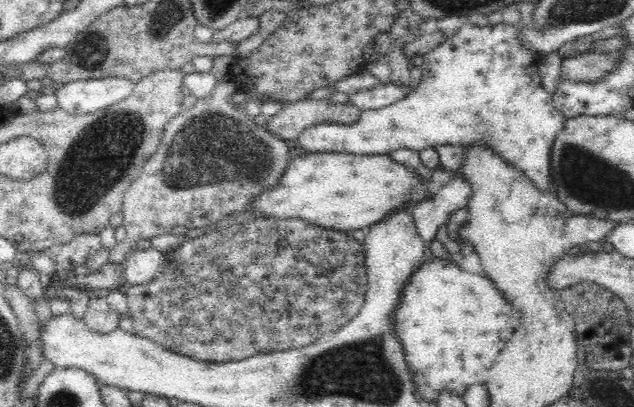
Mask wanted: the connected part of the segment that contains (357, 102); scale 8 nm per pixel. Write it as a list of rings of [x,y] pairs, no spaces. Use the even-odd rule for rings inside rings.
[[[393,83],[386,85],[377,85],[367,90],[361,90],[349,94],[347,105],[351,105],[359,110],[373,110],[389,106],[398,100],[401,100],[405,95],[408,95],[409,89],[399,87]]]

